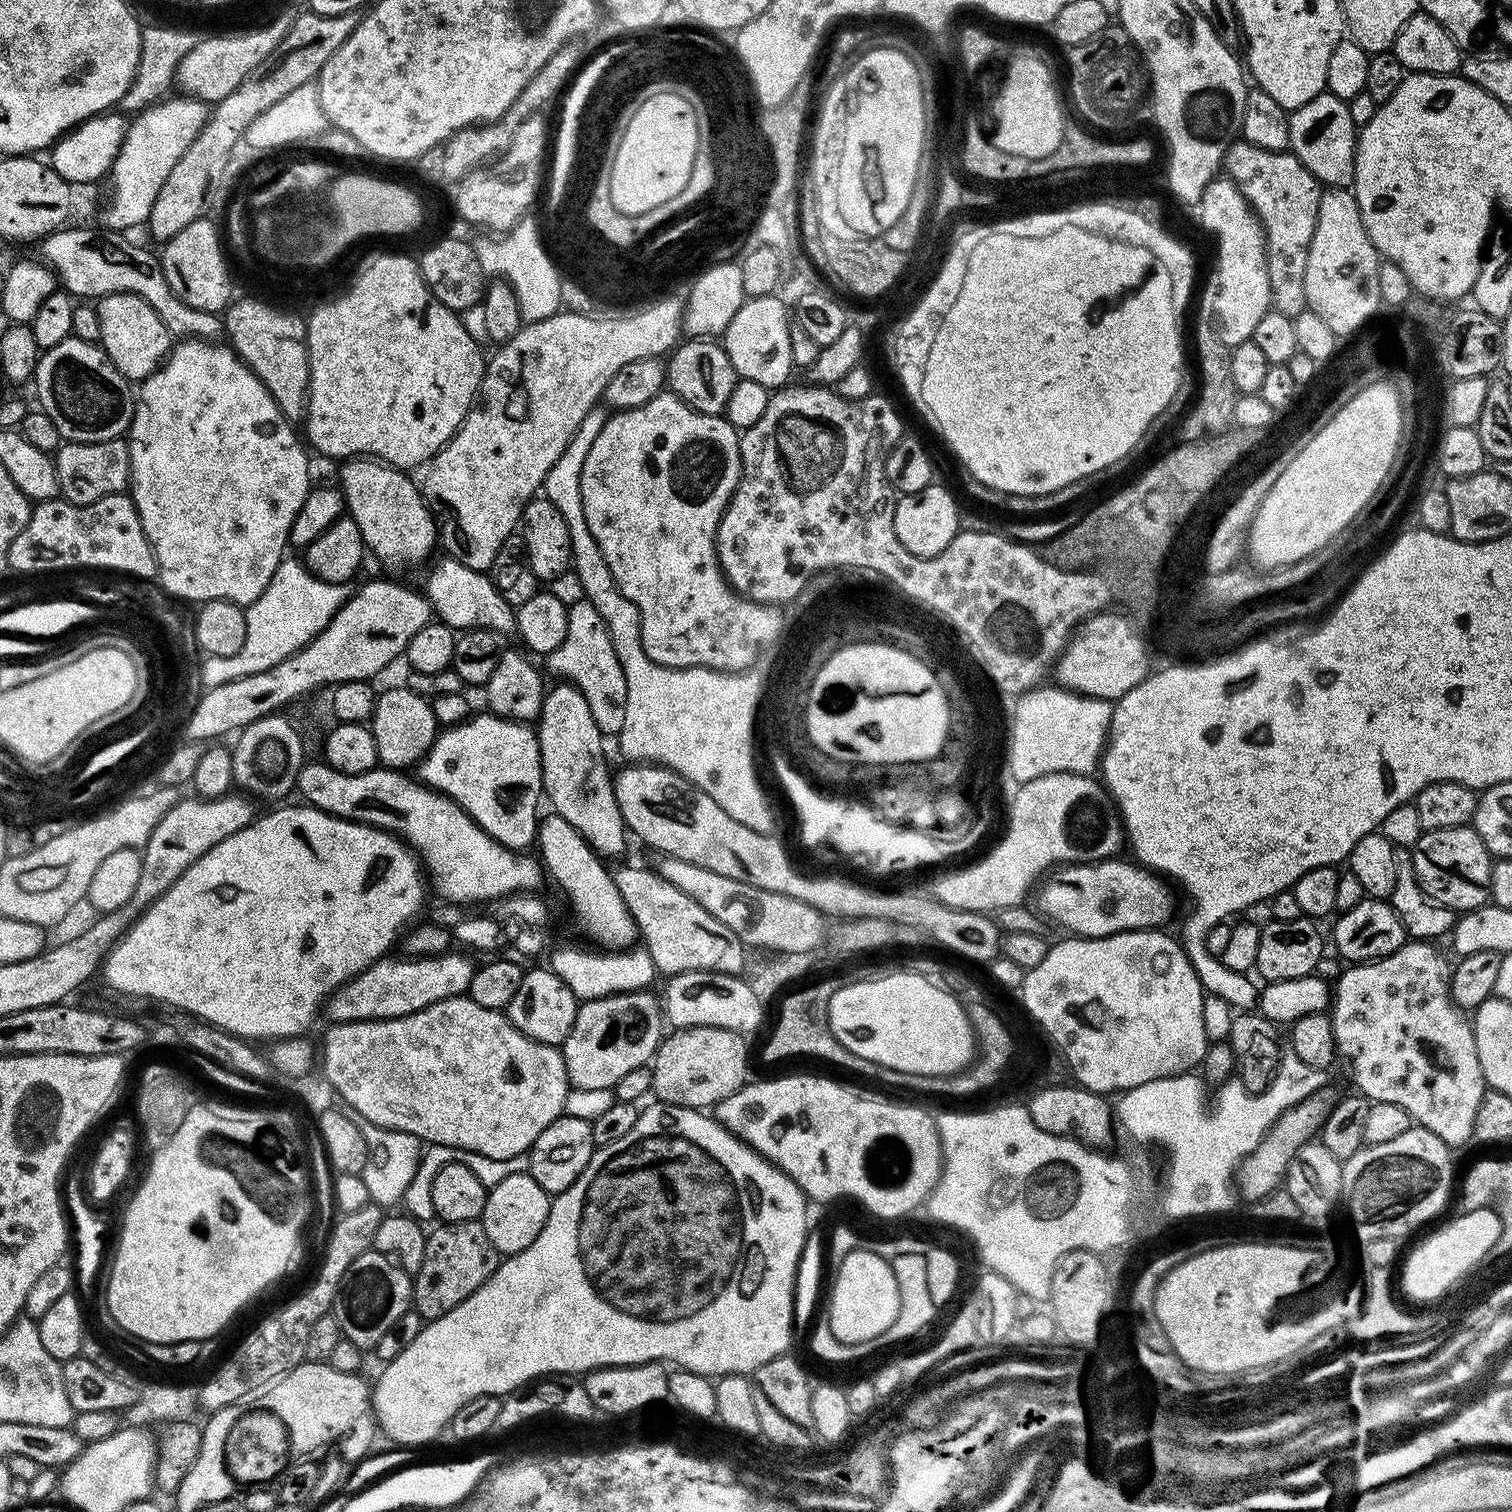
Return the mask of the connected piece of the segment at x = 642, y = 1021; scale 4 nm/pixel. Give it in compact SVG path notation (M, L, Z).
M652 990L619 992L613 996L583 1001L576 1009L574 1026L562 1045L569 1085L573 1089L580 1088L586 1091L615 1089L616 1084L621 1082L626 1074L632 1070L638 1070L639 1067L651 1061L665 1035L666 1021L662 1000L657 993L655 996Z

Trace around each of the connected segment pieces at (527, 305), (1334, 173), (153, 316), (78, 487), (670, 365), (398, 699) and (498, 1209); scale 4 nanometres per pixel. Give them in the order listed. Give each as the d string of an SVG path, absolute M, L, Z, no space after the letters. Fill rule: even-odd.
M532 216L524 217L503 236L480 235L482 236L471 241L476 260L488 278L505 280L511 285L518 298L520 315L525 321L544 320L561 309L559 279L556 278L547 258L544 258L544 254L542 254L545 243L540 226L538 230Z
M1323 91L1318 93L1306 106L1295 109L1288 116L1289 145L1292 155L1299 158L1302 166L1314 174L1321 185L1328 188L1348 188L1354 178L1354 162L1356 161L1356 138L1358 127L1351 117L1349 101L1338 98L1333 92Z
M111 292L108 296L99 297L96 308L96 320L100 323L100 340L104 353L120 373L130 382L143 382L152 372L164 363L169 351L170 333L163 324L162 318L143 300L132 292Z
M124 438L93 444L61 443L54 453L54 463L59 495L71 504L93 504L107 496L119 496L129 487L132 479L128 441Z
M712 338L685 339L672 348L666 360L667 391L677 396L684 404L689 404L695 412L702 414L711 416L723 414L730 402L730 394L734 394L737 379L723 343Z
M407 686L388 688L377 695L370 727L377 761L393 770L408 770L411 764L412 767L419 765L438 735L438 721L431 703Z
M527 1172L516 1173L488 1188L482 1223L490 1242L494 1242L496 1249L509 1257L515 1252L526 1250L526 1246L538 1238L551 1209L550 1193L542 1190L542 1186L538 1186L538 1182L534 1182Z

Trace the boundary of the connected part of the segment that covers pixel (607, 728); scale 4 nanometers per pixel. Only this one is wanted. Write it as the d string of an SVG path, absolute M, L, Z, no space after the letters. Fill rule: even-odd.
M589 600L568 606L566 638L562 638L558 650L546 657L546 664L586 698L598 730L605 737L619 737L622 722L626 722L626 674L622 674L622 662L618 662L618 654L614 654L602 614L594 610Z

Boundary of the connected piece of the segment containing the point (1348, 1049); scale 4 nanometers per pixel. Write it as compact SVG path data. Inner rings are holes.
M1409 939L1394 954L1380 960L1356 962L1334 980L1330 1017L1336 1050L1352 1067L1355 1091L1369 1101L1394 1102L1419 1127L1433 1132L1449 1146L1473 1139L1475 1119L1482 1106L1486 1085L1475 1052L1475 1034L1469 1017L1452 1000L1449 981L1453 965L1440 956L1435 943Z

